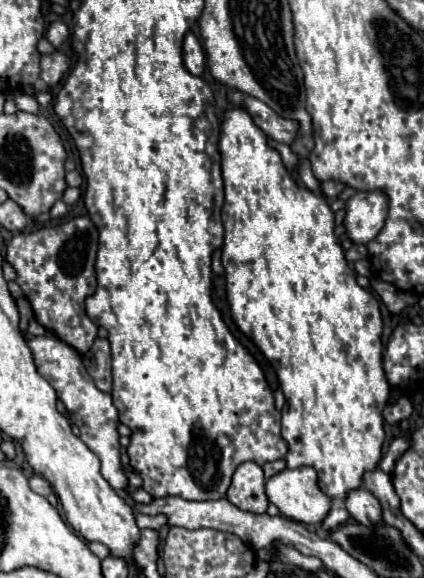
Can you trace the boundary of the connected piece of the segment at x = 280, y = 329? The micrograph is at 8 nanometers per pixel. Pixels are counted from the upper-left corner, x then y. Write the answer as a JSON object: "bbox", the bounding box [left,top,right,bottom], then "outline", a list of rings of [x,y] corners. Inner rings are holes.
{"bbox":[219,109,391,499],"outline":[[[229,109],[225,113],[223,121],[223,131],[221,131],[221,141],[219,141],[219,153],[221,153],[221,169],[223,169],[223,183],[225,183],[225,203],[223,203],[223,227],[225,227],[225,243],[223,243],[223,267],[225,267],[225,283],[227,283],[227,301],[231,307],[231,315],[237,323],[237,327],[253,339],[253,343],[261,349],[261,353],[273,363],[281,389],[285,393],[285,407],[283,407],[283,417],[281,417],[281,437],[285,439],[289,451],[287,451],[287,467],[303,467],[309,465],[317,473],[329,473],[331,481],[323,479],[319,475],[319,485],[321,489],[331,497],[331,499],[345,499],[351,489],[359,489],[363,473],[367,469],[379,469],[379,459],[383,451],[383,441],[385,441],[385,429],[383,429],[383,409],[391,397],[391,387],[385,379],[385,371],[381,365],[381,331],[383,331],[383,321],[381,321],[381,311],[379,311],[379,301],[373,293],[365,291],[363,287],[357,285],[353,269],[347,265],[343,249],[333,233],[333,211],[329,209],[327,201],[321,195],[315,195],[313,191],[299,187],[293,177],[289,175],[287,167],[283,165],[279,153],[267,145],[265,133],[253,123],[247,111],[243,109]]]}

